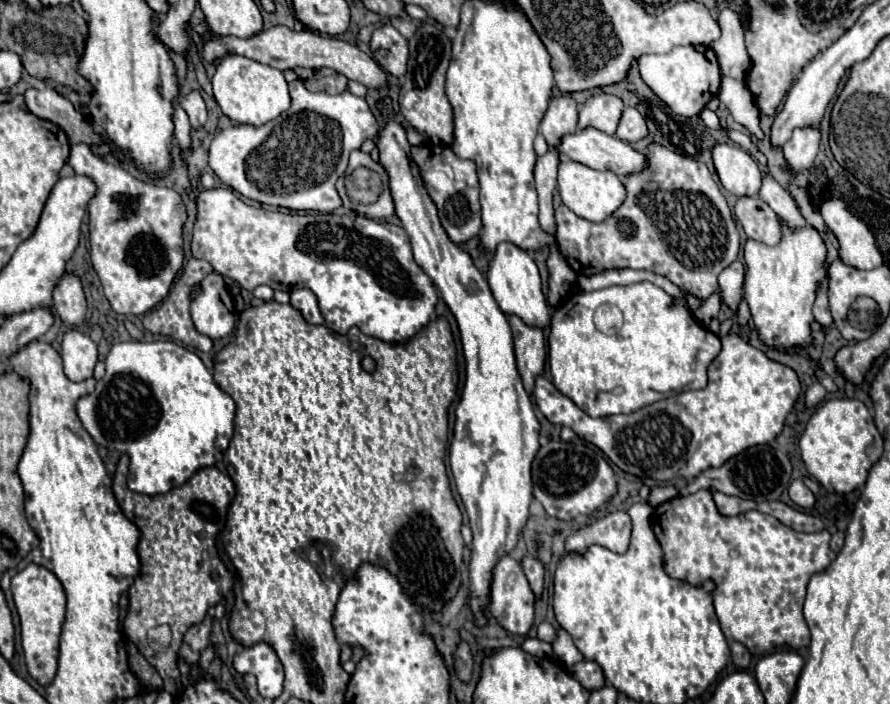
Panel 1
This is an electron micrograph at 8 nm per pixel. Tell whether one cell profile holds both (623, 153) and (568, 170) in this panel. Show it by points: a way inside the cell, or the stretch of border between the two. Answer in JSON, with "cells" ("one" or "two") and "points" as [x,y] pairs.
{"cells":"two","points":[[560,158],[571,158],[571,160],[585,164],[589,168],[613,172],[613,174],[622,179]]}

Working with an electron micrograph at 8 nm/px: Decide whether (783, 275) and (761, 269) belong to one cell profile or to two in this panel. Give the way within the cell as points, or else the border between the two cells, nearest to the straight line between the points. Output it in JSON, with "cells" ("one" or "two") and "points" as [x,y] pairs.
{"cells":"one","points":[[766,275]]}

